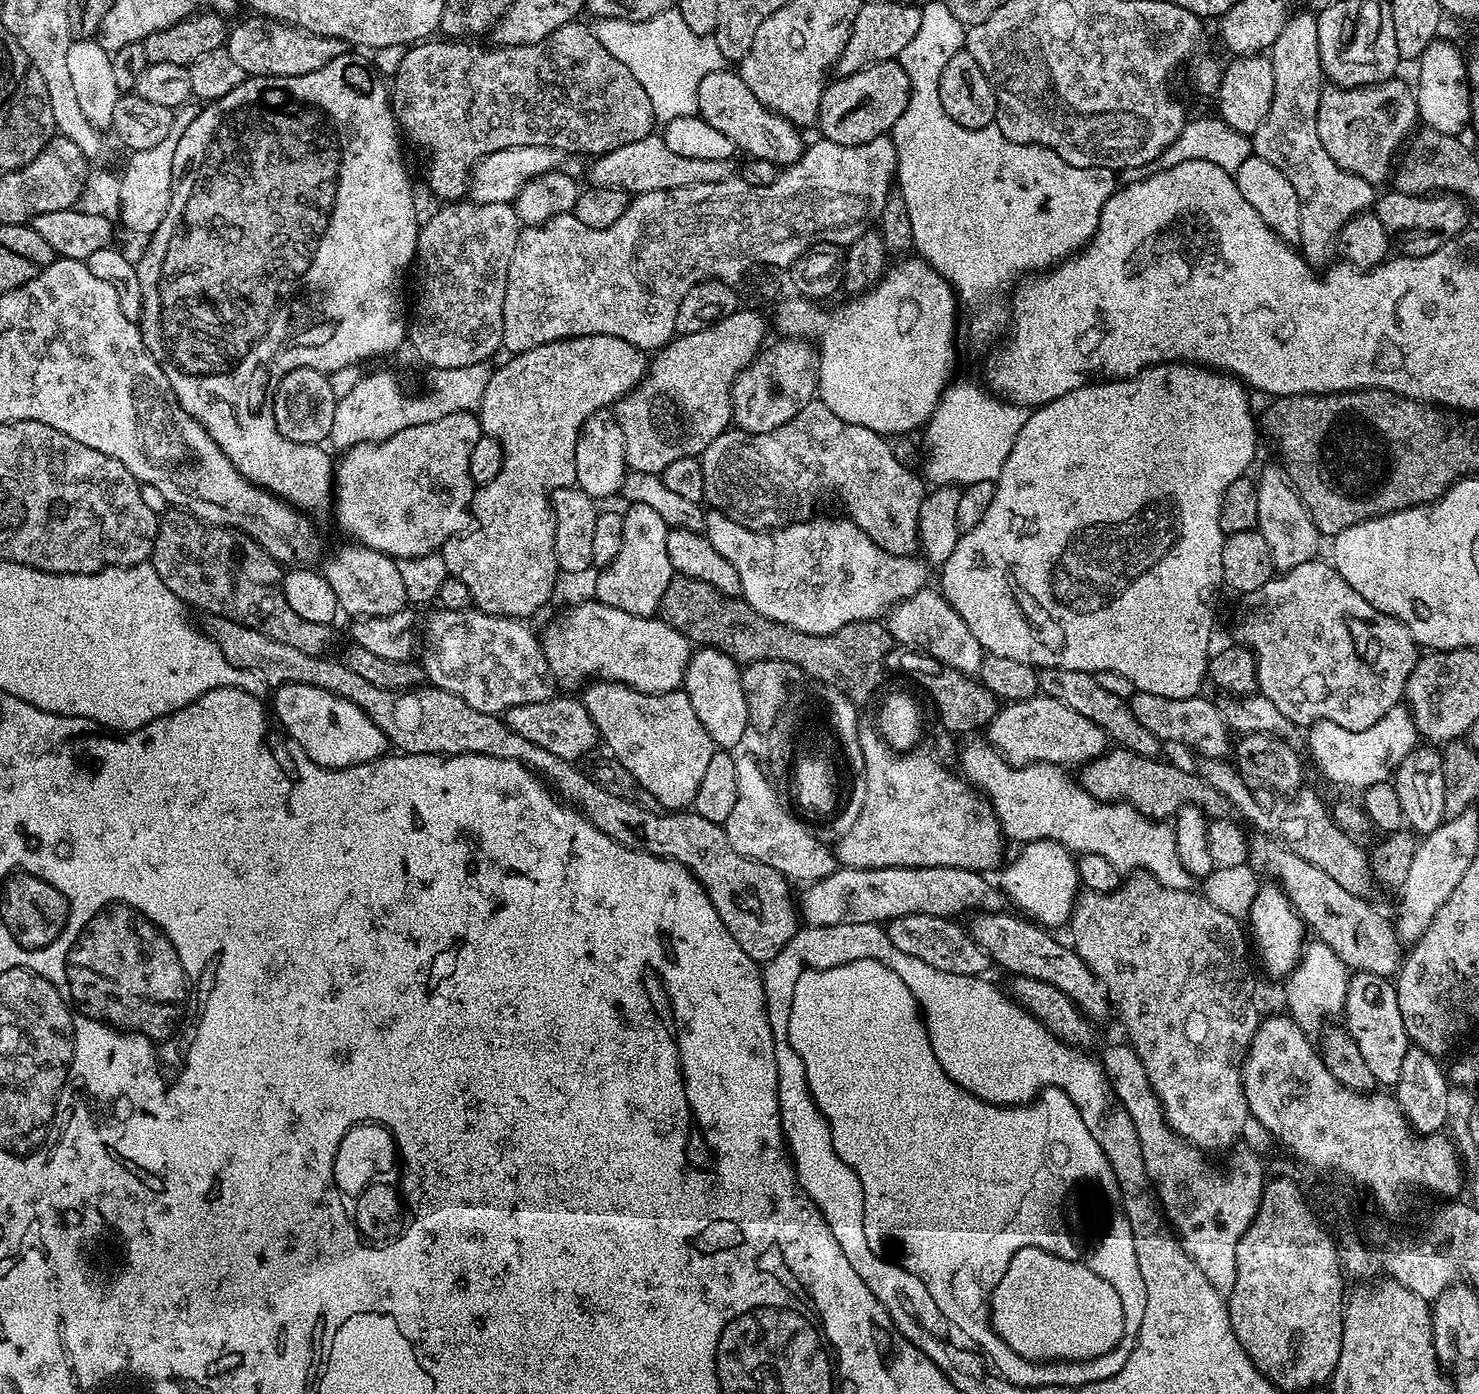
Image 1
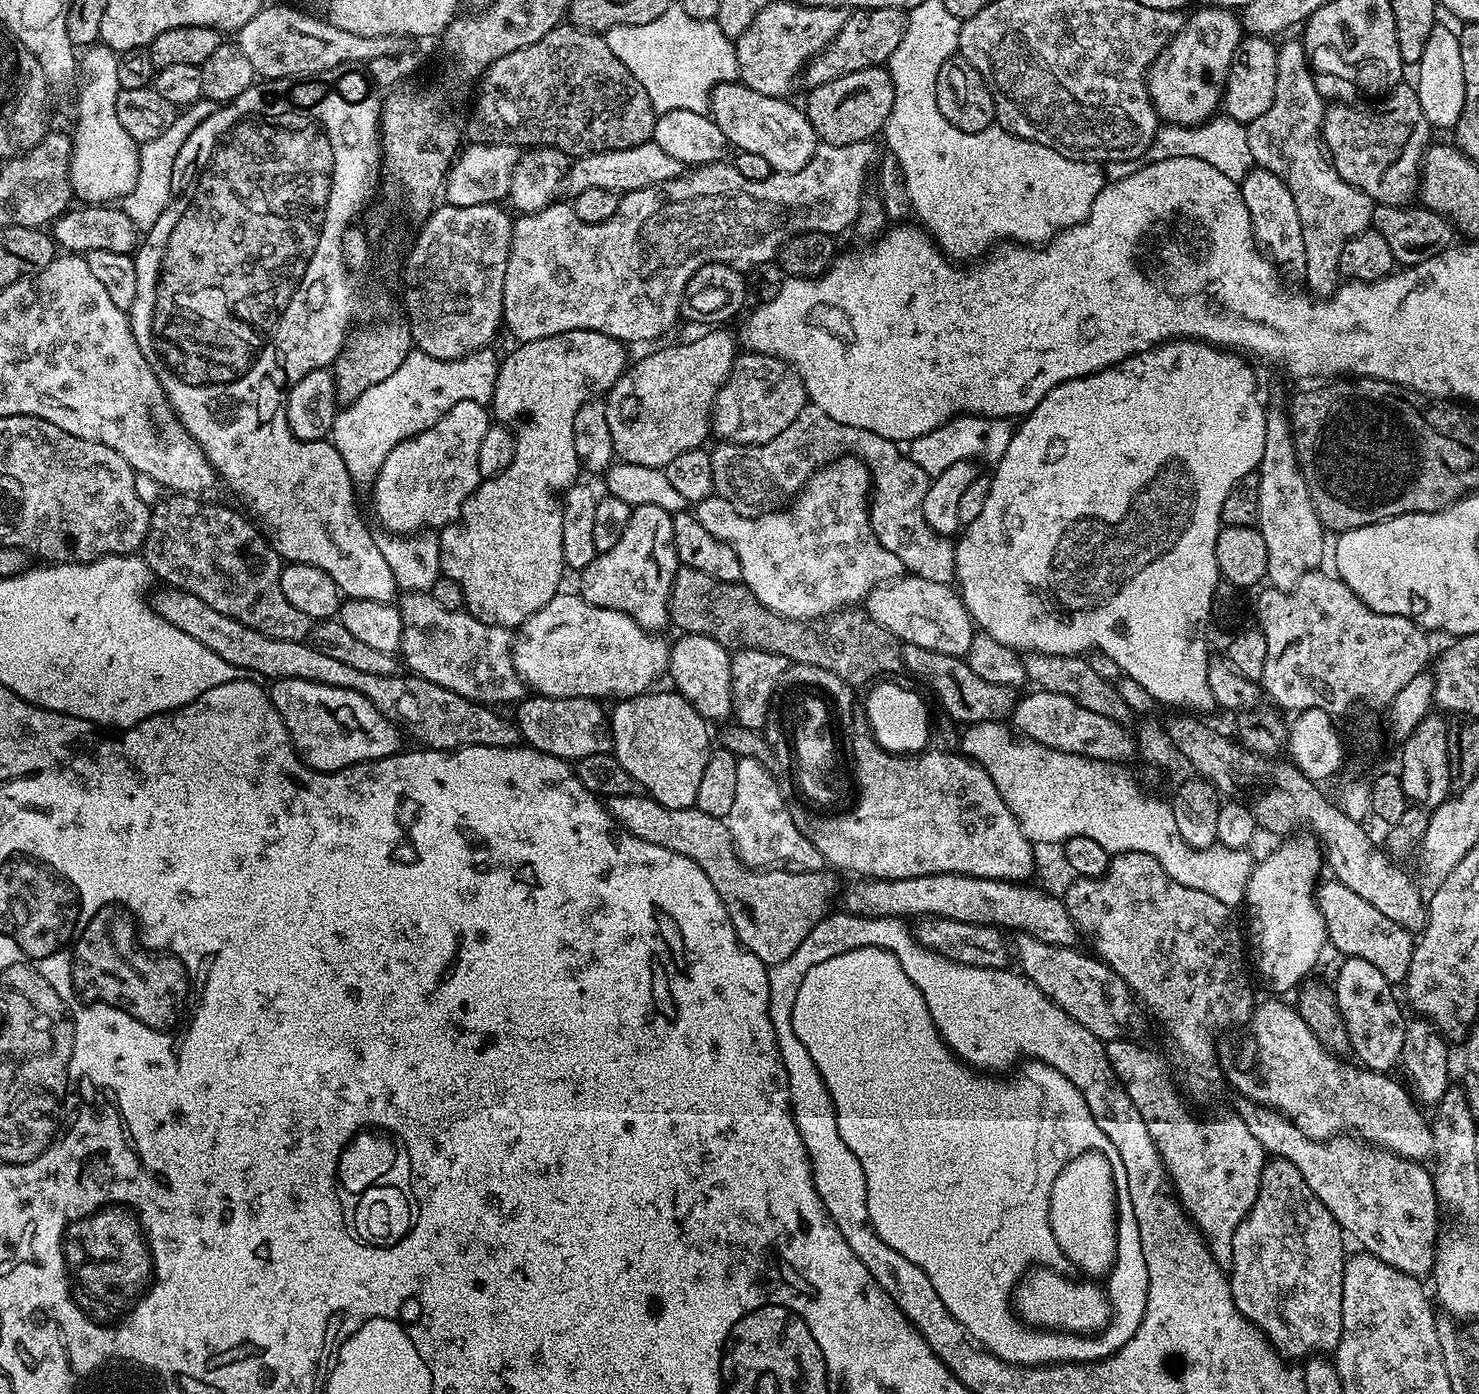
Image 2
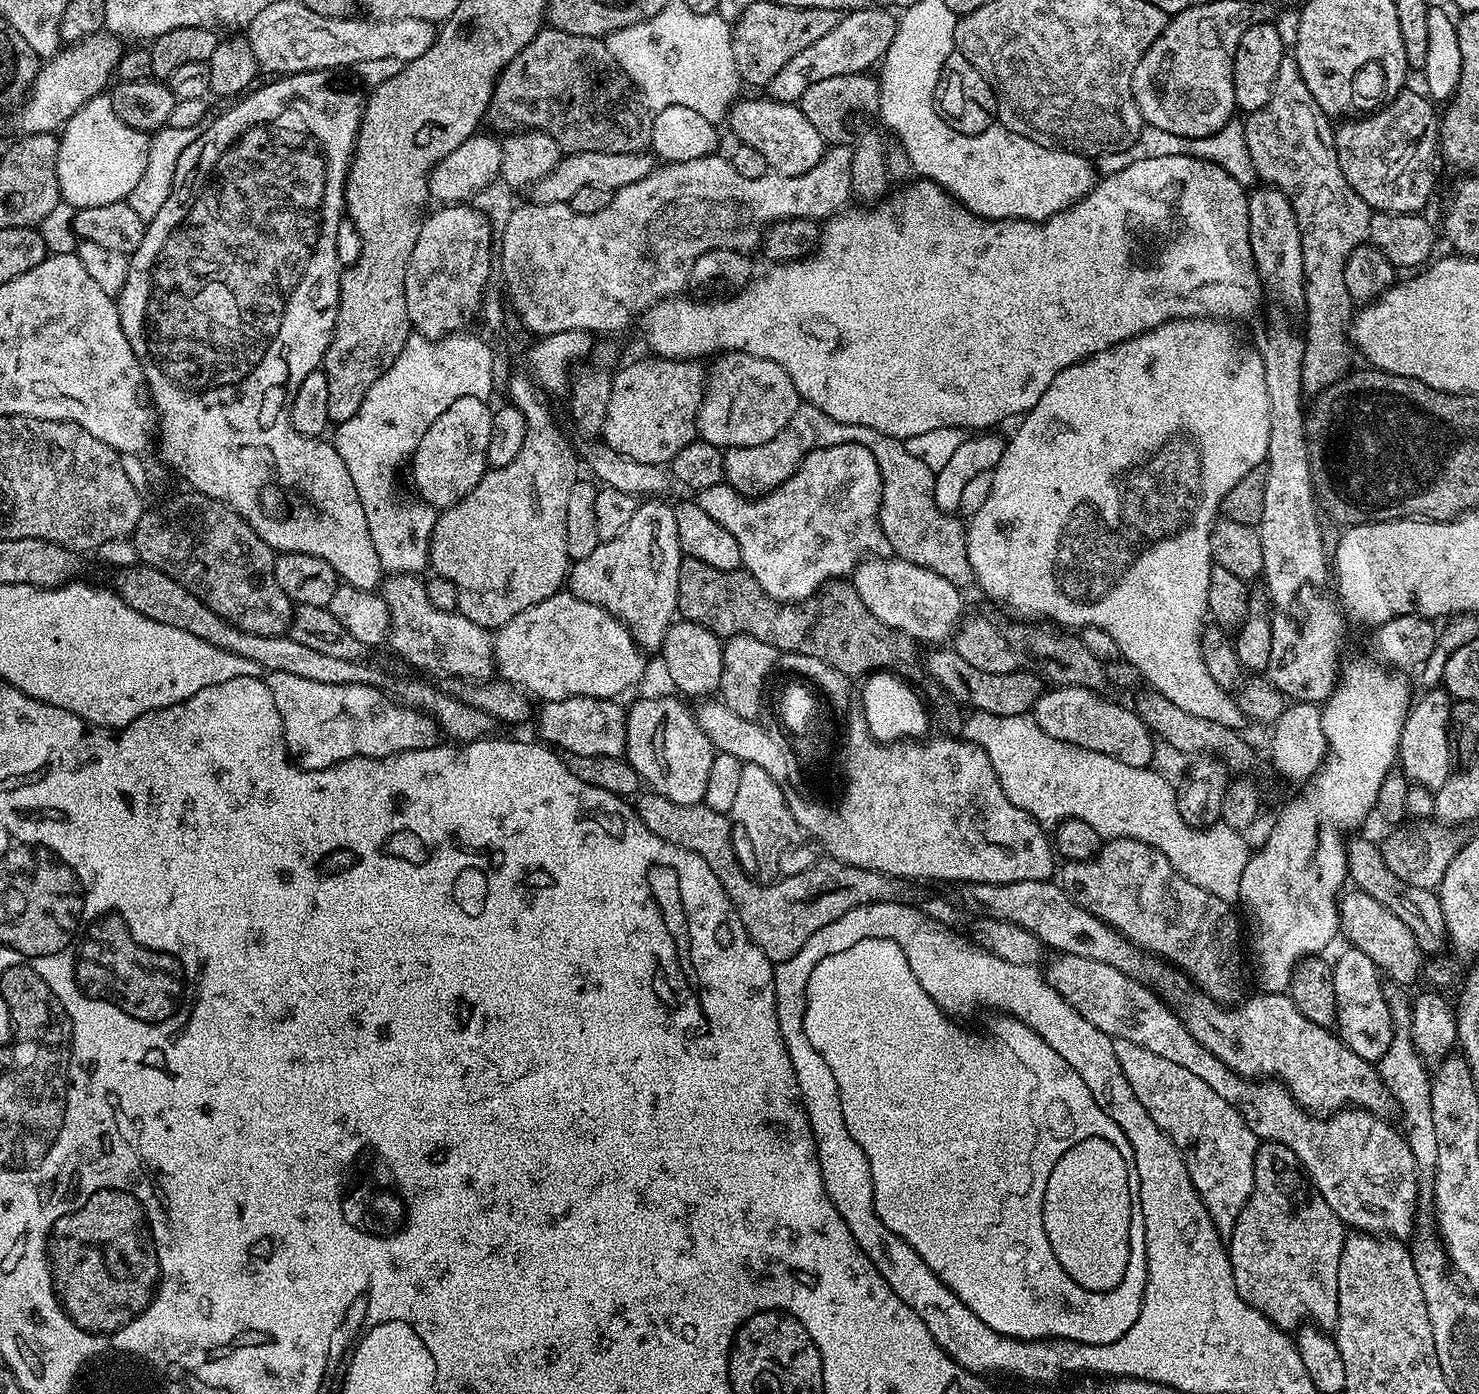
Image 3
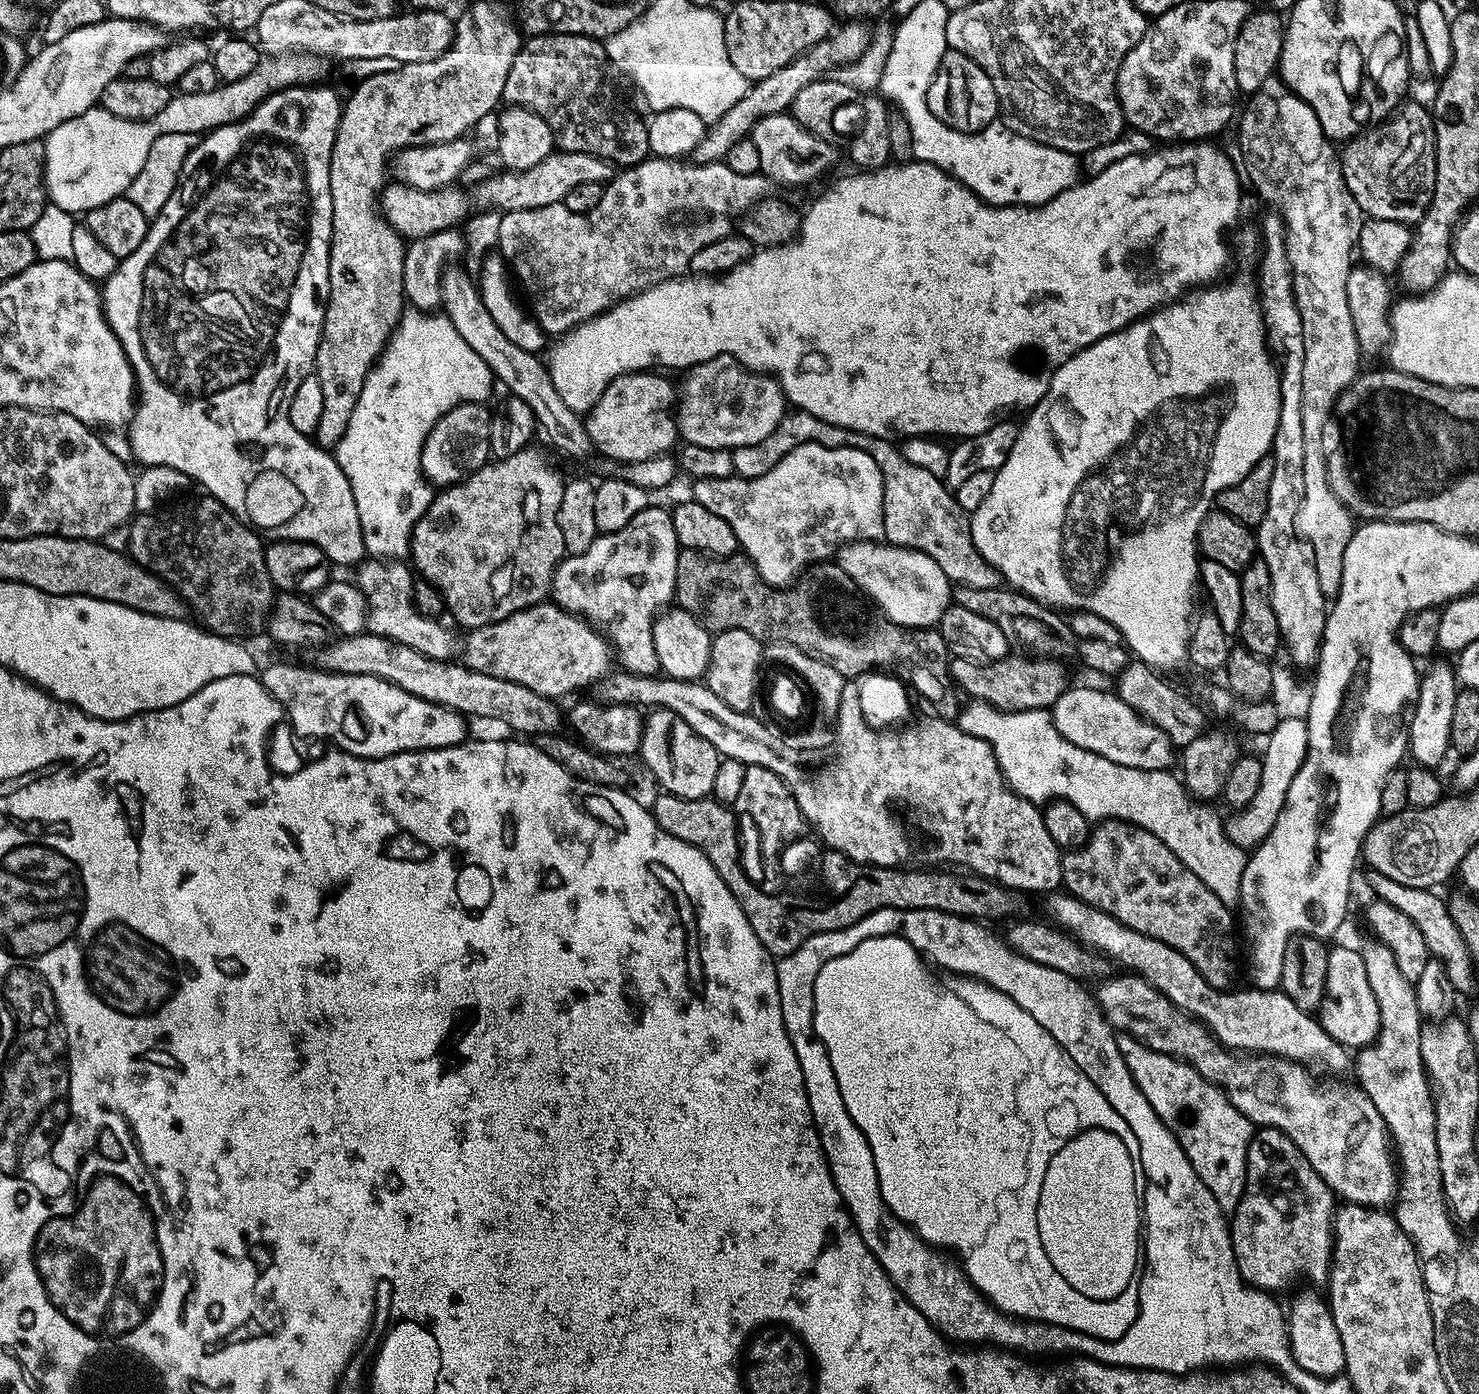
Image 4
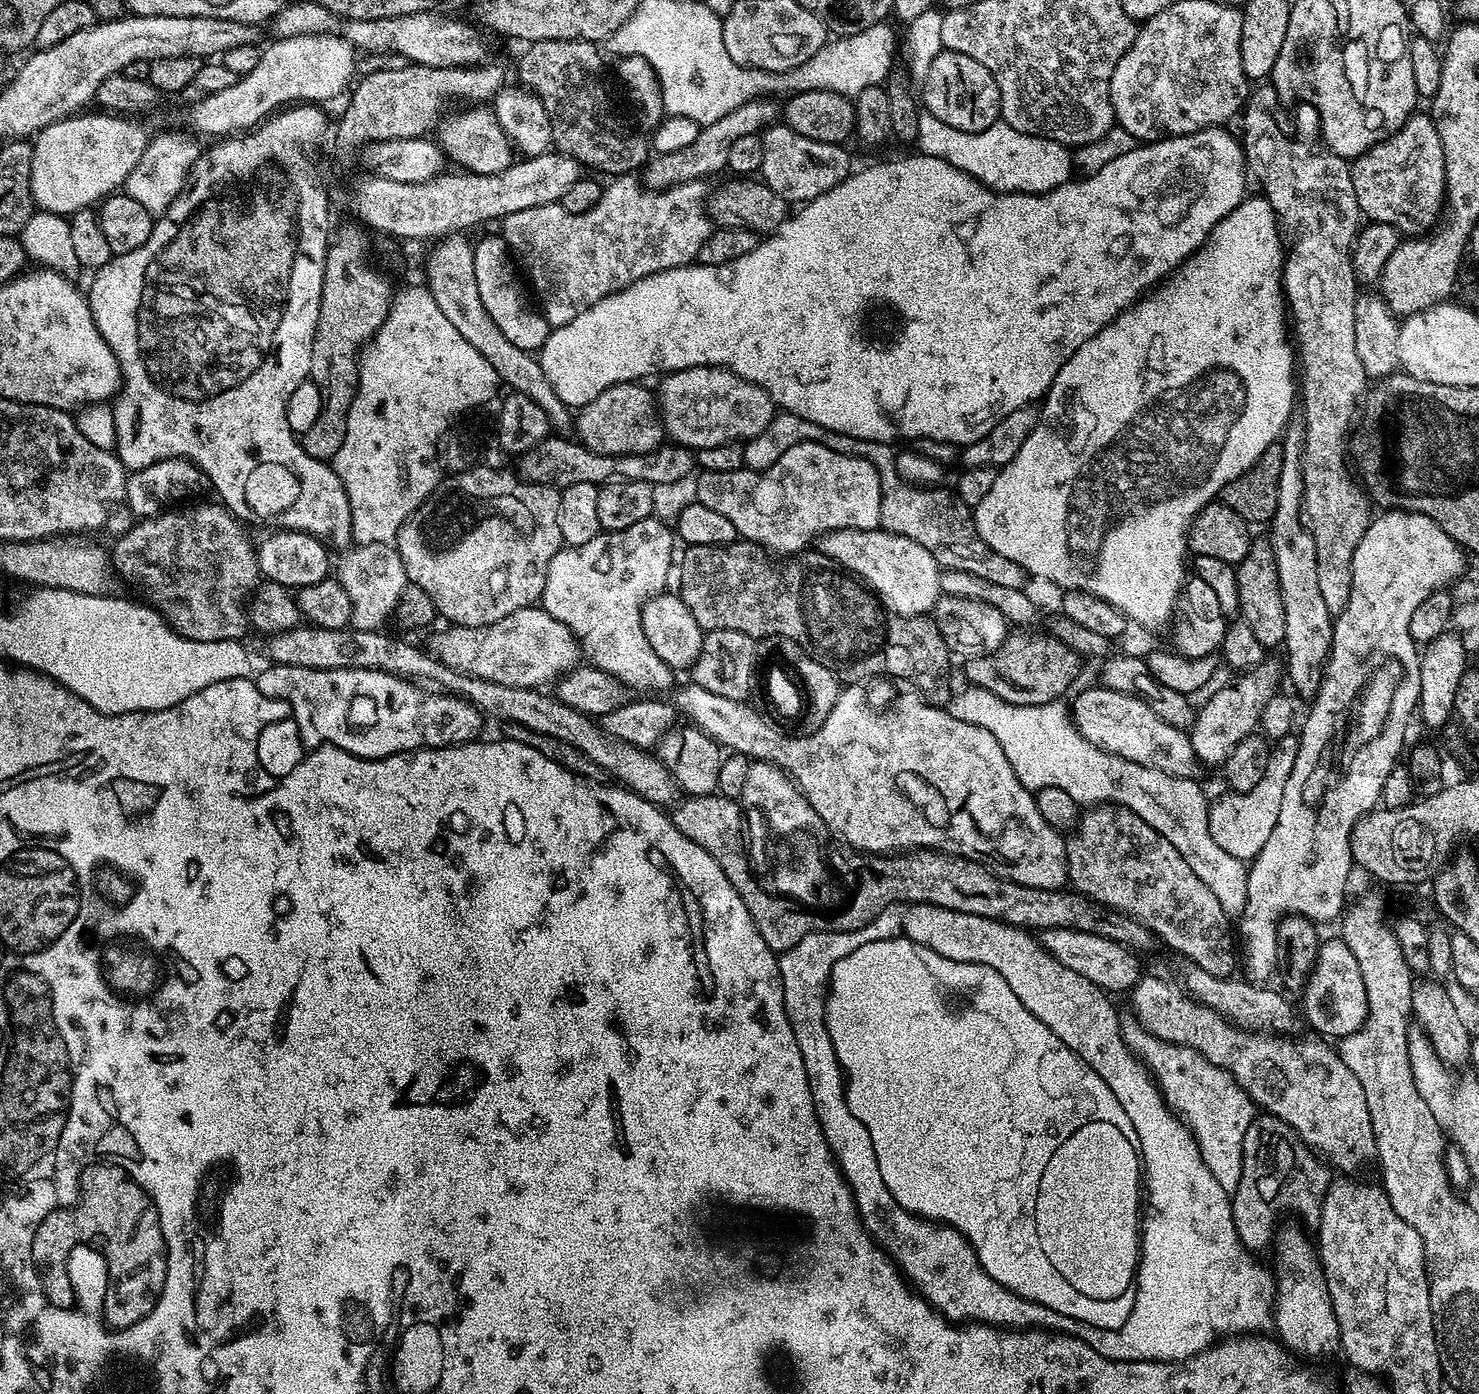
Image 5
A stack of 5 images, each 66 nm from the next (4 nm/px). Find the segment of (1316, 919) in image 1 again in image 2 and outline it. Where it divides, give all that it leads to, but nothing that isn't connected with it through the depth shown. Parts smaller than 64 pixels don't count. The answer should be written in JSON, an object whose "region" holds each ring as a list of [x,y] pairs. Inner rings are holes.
{"region":[[[1335,878],[1329,879],[1329,882],[1323,881],[1317,887],[1317,904],[1320,913],[1323,916],[1323,921],[1326,922],[1328,939],[1331,947],[1335,947],[1342,952],[1345,957],[1360,957],[1366,962],[1373,963],[1378,970],[1382,971],[1384,977],[1393,984],[1403,983],[1405,977],[1408,976],[1410,968],[1410,960],[1413,957],[1415,948],[1415,939],[1408,929],[1398,925],[1386,917],[1386,914],[1379,913],[1377,909],[1366,899],[1355,894],[1354,890],[1349,890],[1342,883],[1339,883]]]}

